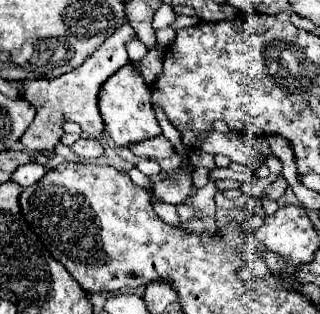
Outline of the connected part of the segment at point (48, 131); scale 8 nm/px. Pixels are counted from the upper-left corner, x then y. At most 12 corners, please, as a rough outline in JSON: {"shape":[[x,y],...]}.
{"shape":[[127,22],[87,64],[51,80],[23,80],[37,116],[21,138],[53,150],[77,122],[103,134],[99,90],[129,62]]}

